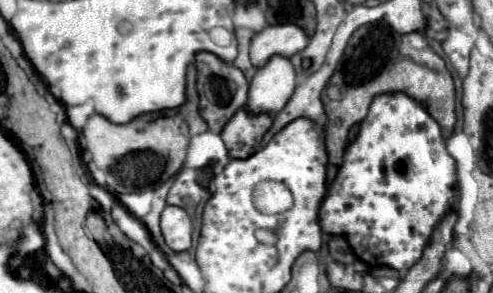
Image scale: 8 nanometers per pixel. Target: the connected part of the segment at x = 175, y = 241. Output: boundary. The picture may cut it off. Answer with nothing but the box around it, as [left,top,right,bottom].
[161,205,193,251]

